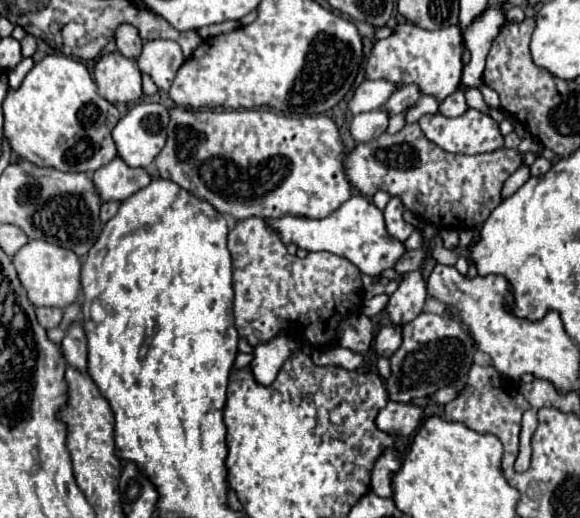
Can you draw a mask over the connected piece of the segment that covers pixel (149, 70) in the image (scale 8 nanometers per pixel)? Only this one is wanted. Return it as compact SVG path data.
M150 40L136 58L138 70L148 74L160 90L170 90L178 68L184 64L182 50L172 40Z

